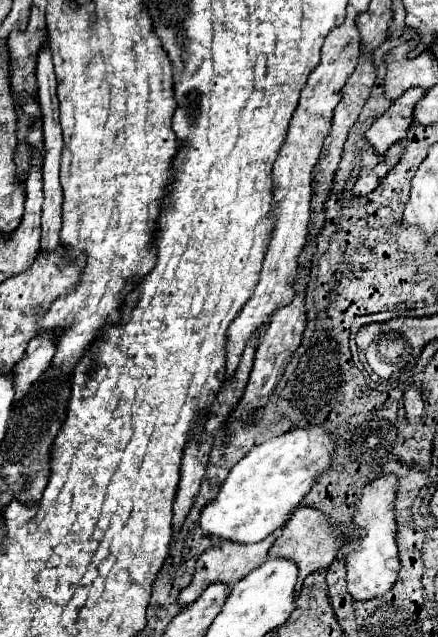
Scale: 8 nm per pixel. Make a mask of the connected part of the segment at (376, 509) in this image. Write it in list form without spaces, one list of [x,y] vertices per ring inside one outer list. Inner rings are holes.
[[[387,474],[363,488],[363,494],[355,506],[355,524],[359,530],[357,546],[347,556],[347,590],[355,600],[369,600],[383,596],[391,590],[401,570],[397,524],[395,524],[395,494],[399,490],[397,476]]]

